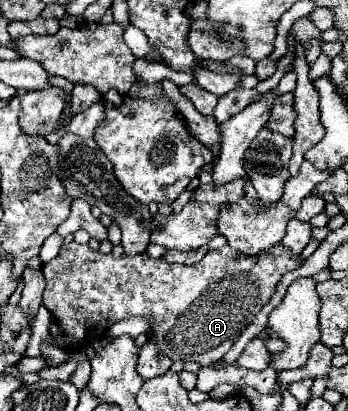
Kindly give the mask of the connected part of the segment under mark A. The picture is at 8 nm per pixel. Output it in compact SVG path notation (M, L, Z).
M71 242L61 248L55 260L43 266L43 306L51 312L49 332L53 336L53 342L63 350L81 350L83 332L87 334L87 340L95 340L103 332L107 332L115 322L131 316L143 316L151 322L149 338L153 338L155 344L159 344L159 352L163 352L163 356L167 356L171 362L181 360L197 362L199 366L211 366L229 352L233 342L253 322L257 312L269 302L279 278L285 272L295 270L299 264L301 260L297 258L275 256L269 252L251 258L225 246L221 250L207 252L203 260L193 266L183 266L169 264L163 258L149 258L147 254L133 258L115 258L113 254L101 254L97 250L91 250L87 244Z

